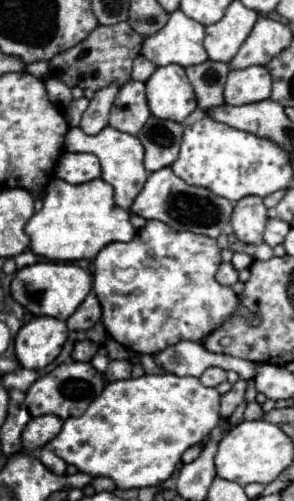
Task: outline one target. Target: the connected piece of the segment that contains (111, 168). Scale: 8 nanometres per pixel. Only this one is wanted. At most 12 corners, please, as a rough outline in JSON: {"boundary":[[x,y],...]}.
{"boundary":[[66,133],[67,152],[94,153],[116,205],[130,209],[148,179],[138,137]]}

